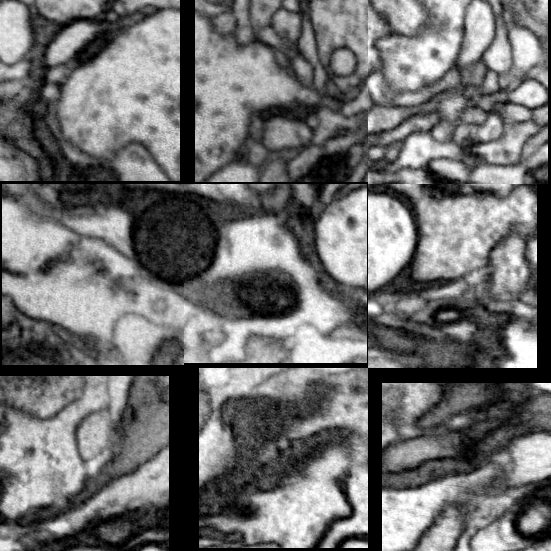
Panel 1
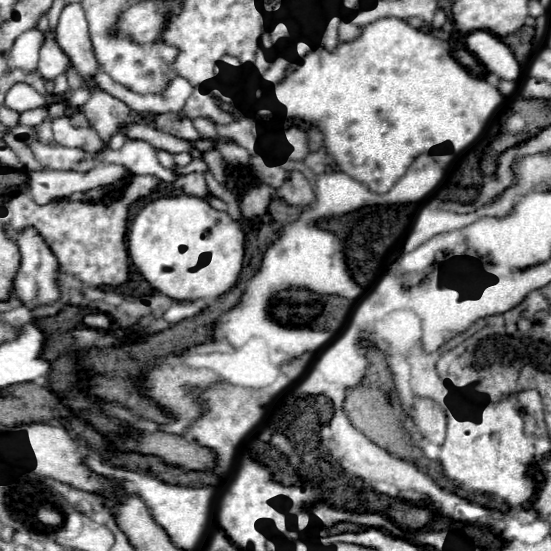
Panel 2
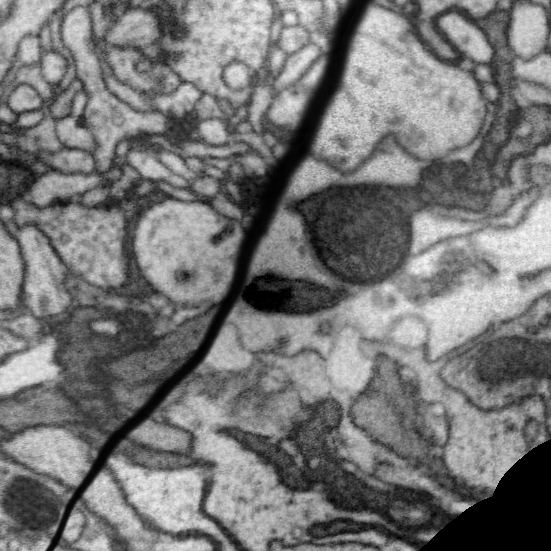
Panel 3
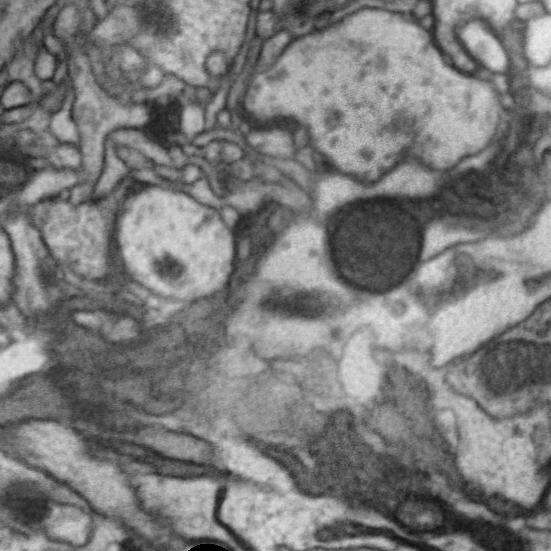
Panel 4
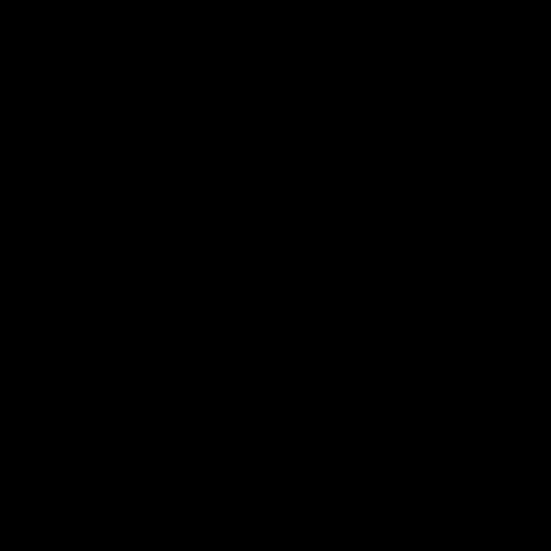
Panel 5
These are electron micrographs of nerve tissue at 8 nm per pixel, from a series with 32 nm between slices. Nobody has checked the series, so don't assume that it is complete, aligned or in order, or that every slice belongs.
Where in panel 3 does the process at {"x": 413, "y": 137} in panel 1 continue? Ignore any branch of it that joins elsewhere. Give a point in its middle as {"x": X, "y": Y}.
{"x": 144, "y": 161}

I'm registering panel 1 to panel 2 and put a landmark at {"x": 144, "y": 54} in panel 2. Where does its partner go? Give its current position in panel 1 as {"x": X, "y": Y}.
{"x": 410, "y": 49}

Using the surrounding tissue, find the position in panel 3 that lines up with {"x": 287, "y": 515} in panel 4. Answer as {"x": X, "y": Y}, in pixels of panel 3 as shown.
{"x": 276, "y": 508}

